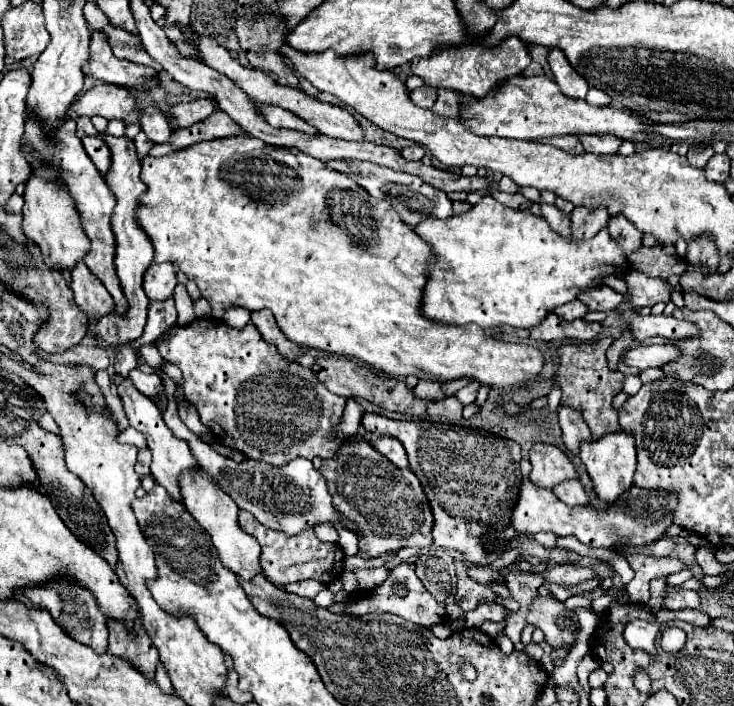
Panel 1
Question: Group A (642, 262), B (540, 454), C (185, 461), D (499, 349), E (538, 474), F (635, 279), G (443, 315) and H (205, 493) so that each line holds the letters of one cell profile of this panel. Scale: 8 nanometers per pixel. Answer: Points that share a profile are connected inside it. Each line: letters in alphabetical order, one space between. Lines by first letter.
A
B E
C
D
F
G
H

